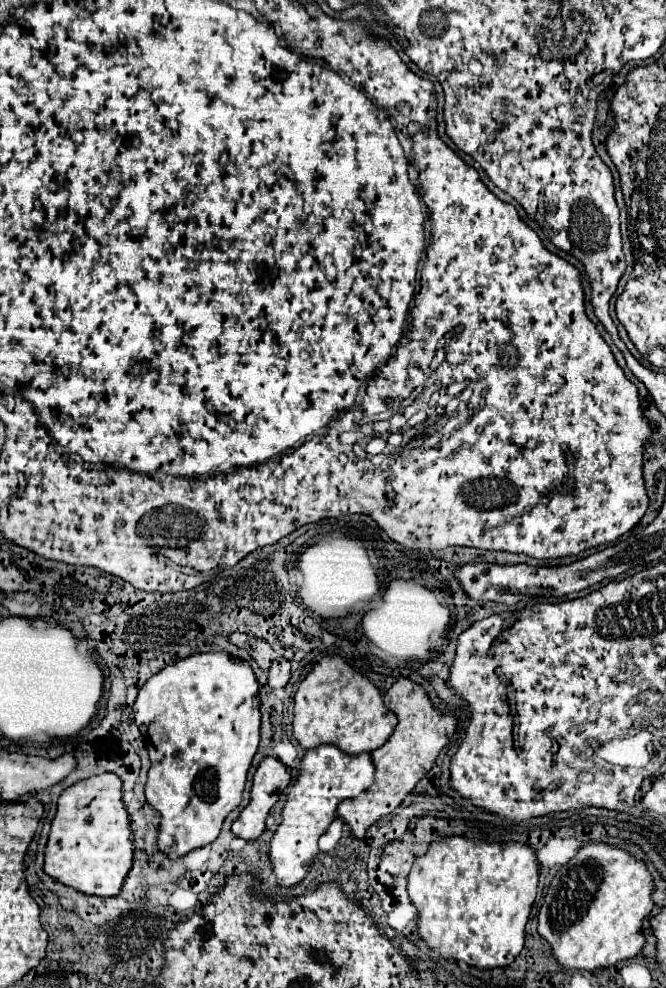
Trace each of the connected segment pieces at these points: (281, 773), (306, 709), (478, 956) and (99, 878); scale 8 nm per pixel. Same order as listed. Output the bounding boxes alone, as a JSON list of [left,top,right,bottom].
[[233,757,291,839],[293,655,397,753],[407,835,539,969],[45,773,133,897]]

